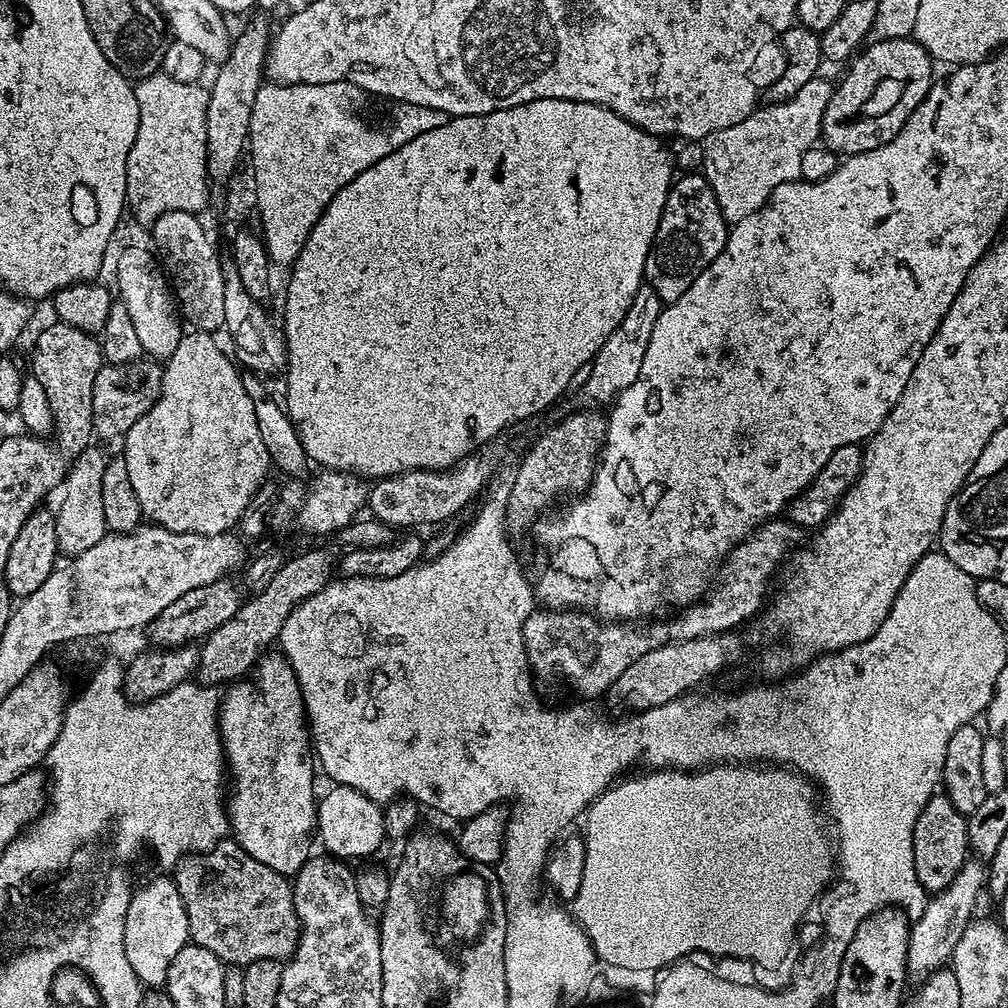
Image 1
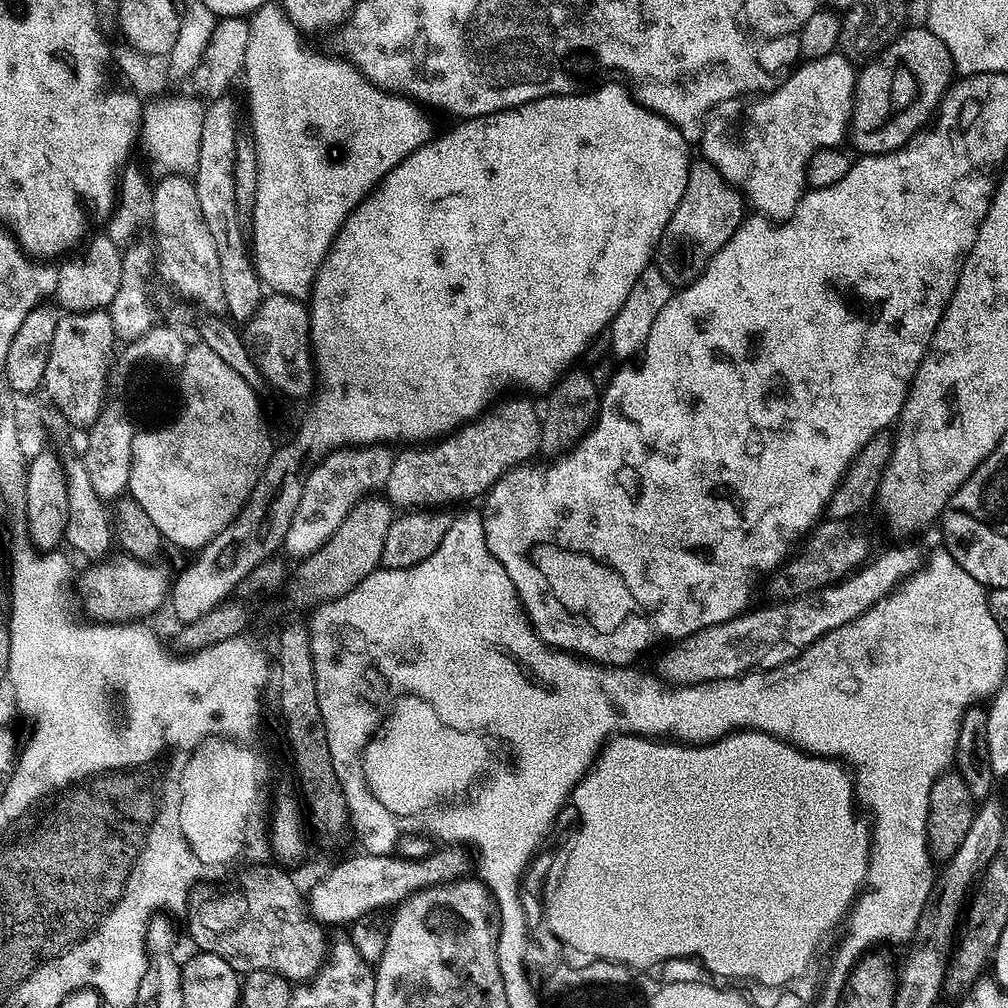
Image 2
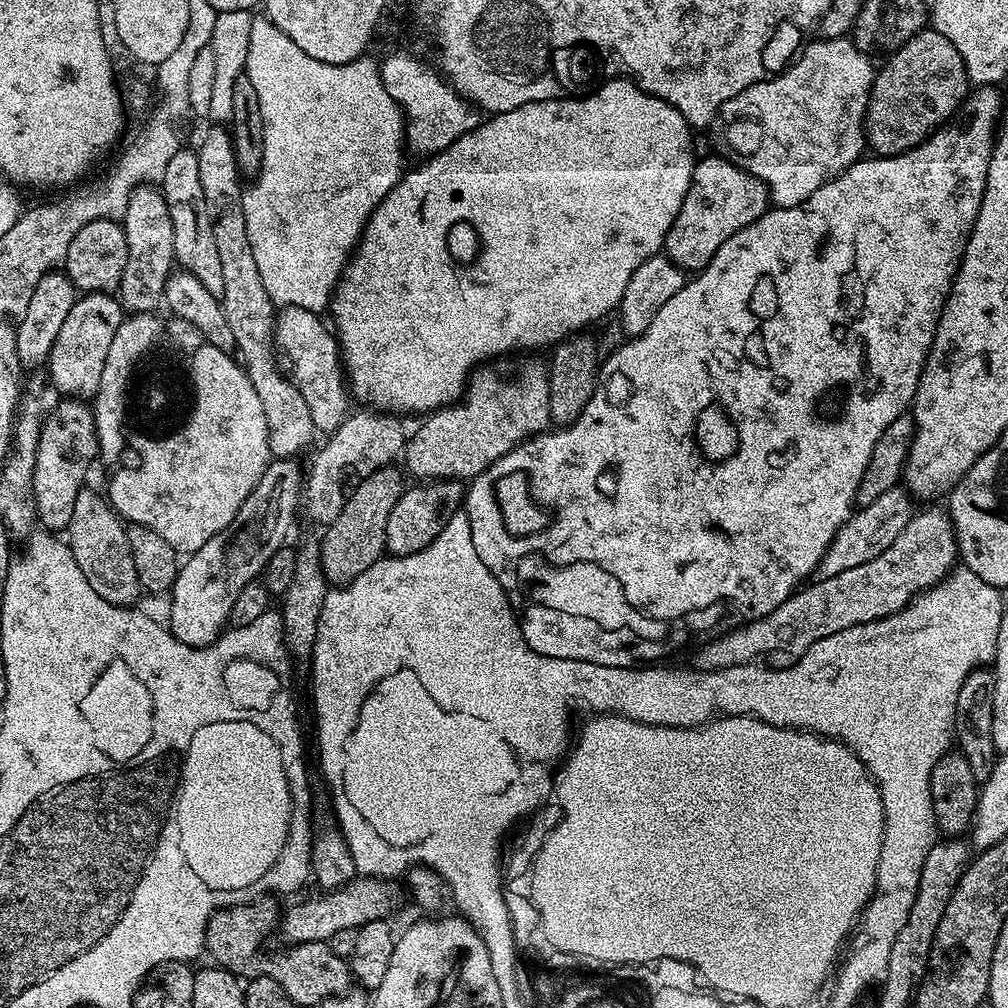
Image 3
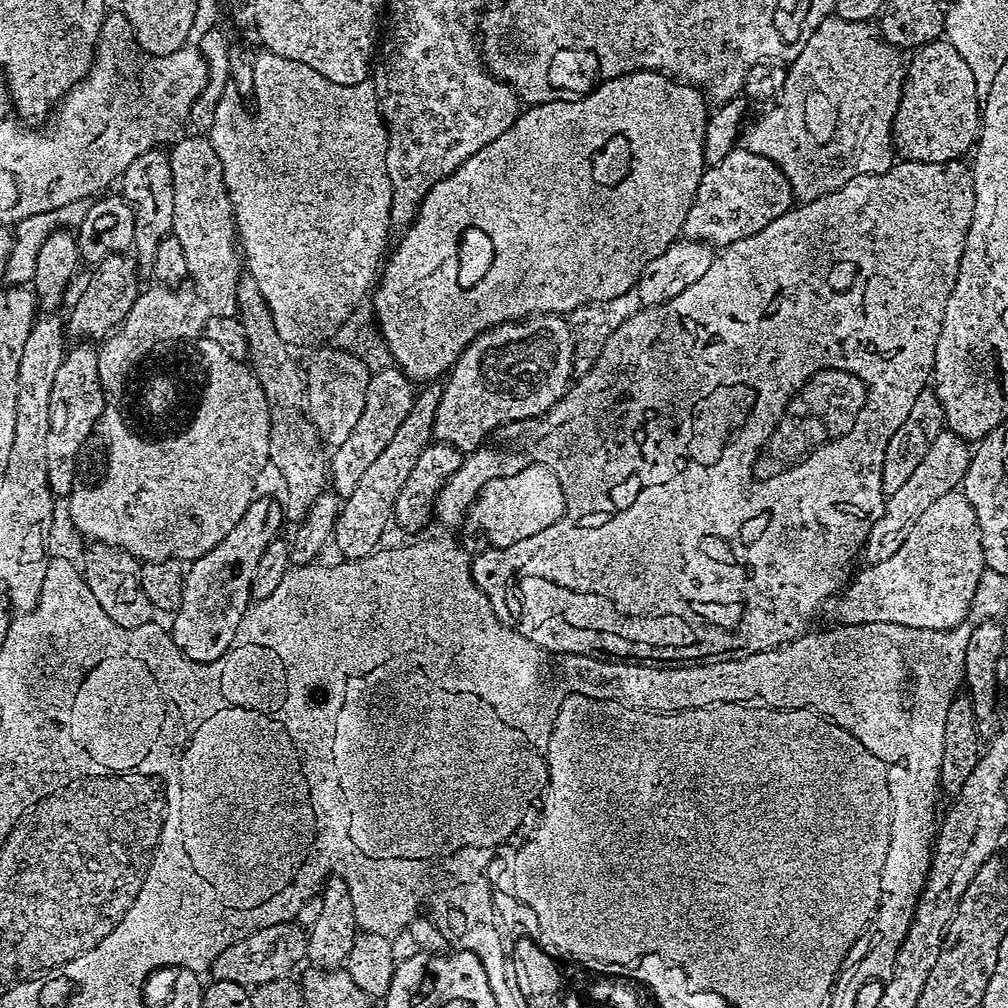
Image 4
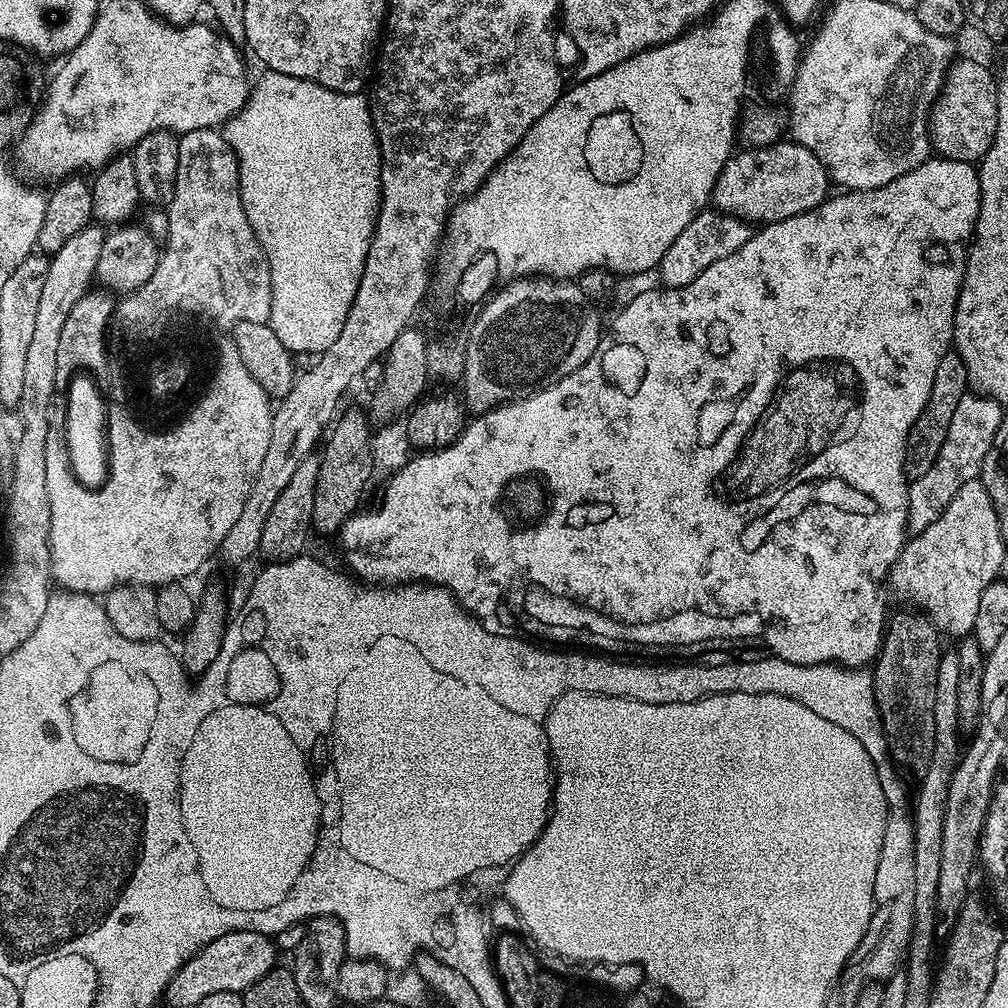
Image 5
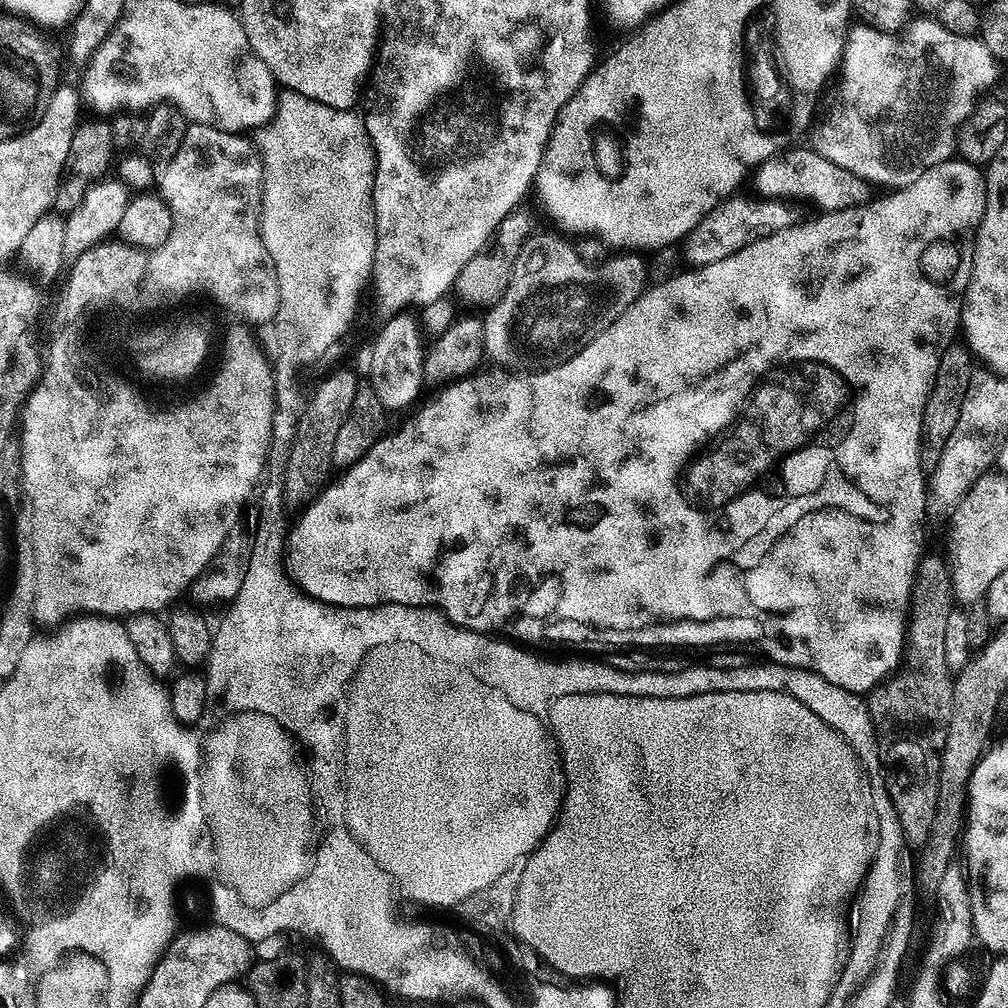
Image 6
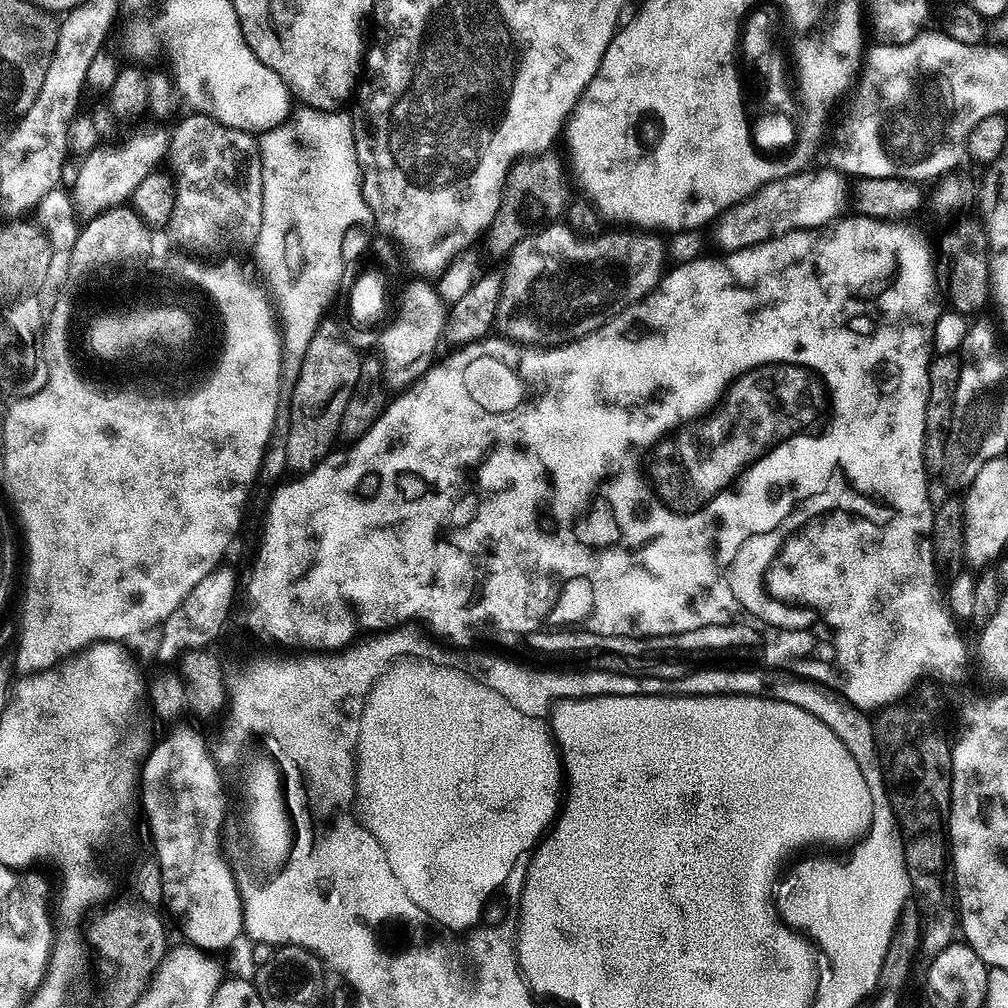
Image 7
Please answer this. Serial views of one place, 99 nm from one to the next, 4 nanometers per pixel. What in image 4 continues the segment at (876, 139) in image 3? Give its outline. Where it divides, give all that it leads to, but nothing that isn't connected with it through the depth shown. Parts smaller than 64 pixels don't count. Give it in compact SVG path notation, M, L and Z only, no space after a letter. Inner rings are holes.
M941 38L923 44L915 49L912 65L906 68L904 91L900 94L900 105L892 123L892 143L895 151L900 152L905 161L917 164L948 164L952 160L960 160L971 153L980 138L982 123L982 90L976 84L974 70L966 66L966 58L954 50L947 38Z

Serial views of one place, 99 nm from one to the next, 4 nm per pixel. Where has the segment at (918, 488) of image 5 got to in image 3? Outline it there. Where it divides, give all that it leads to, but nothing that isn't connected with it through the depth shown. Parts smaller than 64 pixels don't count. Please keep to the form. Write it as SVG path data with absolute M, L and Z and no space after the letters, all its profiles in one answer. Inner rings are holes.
M897 486L874 498L874 502L857 507L838 534L834 534L824 557L818 562L815 579L834 578L842 574L842 570L851 570L854 566L862 566L862 562L870 562L870 558L878 558L878 554L882 554L882 550L886 550L890 542L894 542L894 538L898 538L898 534L902 534L902 530L912 521L912 504L913 497L903 487Z

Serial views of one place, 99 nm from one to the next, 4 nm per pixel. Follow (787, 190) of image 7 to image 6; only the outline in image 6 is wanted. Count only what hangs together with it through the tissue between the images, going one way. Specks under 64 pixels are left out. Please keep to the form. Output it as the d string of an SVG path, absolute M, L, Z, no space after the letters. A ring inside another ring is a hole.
M733 194L727 200L723 200L710 214L690 230L690 234L682 241L682 260L689 269L710 266L710 262L718 262L721 258L726 258L742 246L754 242L758 238L766 238L770 234L778 234L778 230L786 230L798 222L798 215L791 203L783 200L766 200L756 198L743 200L740 194Z

